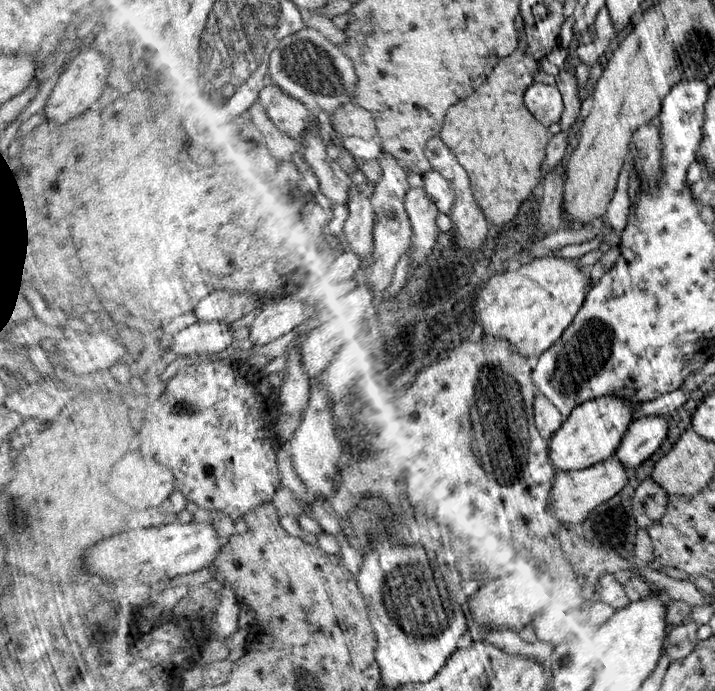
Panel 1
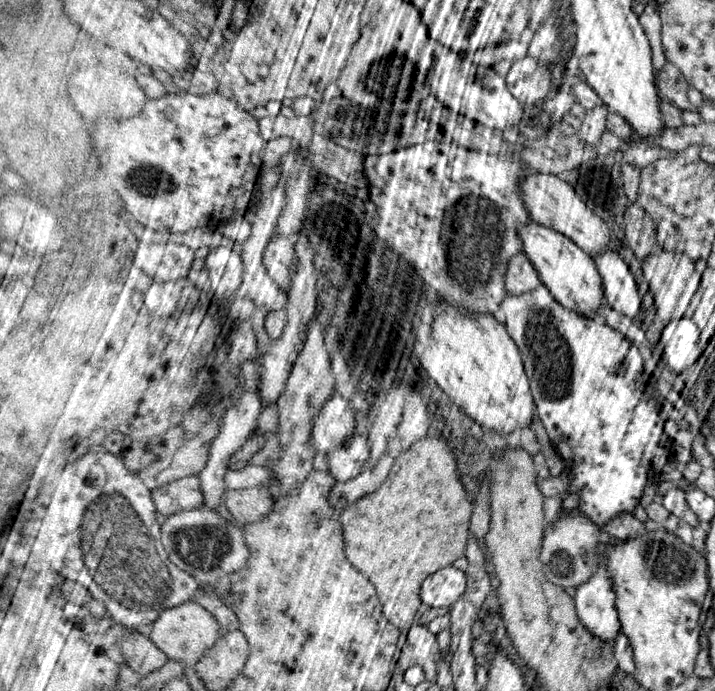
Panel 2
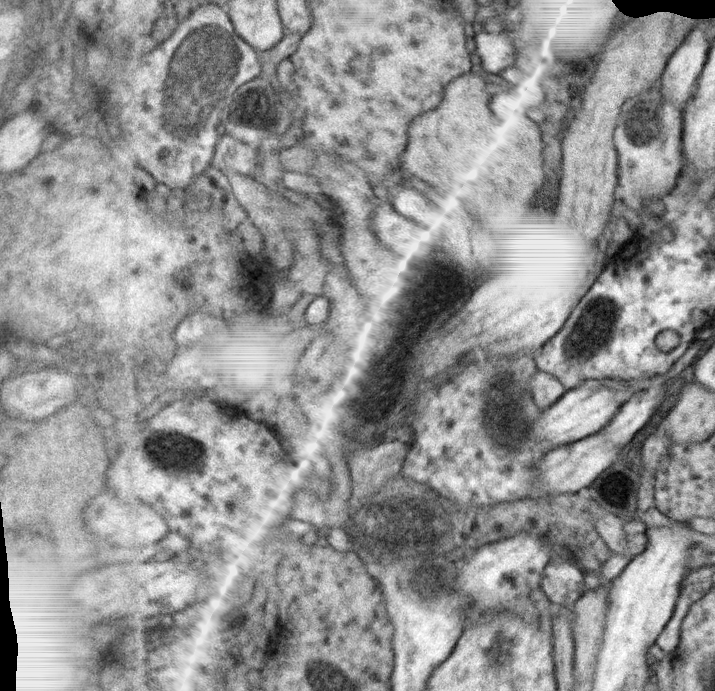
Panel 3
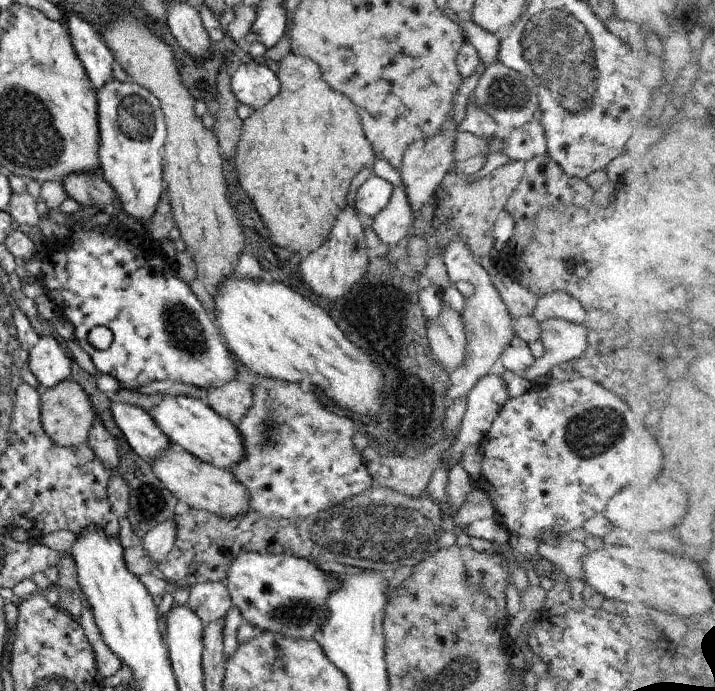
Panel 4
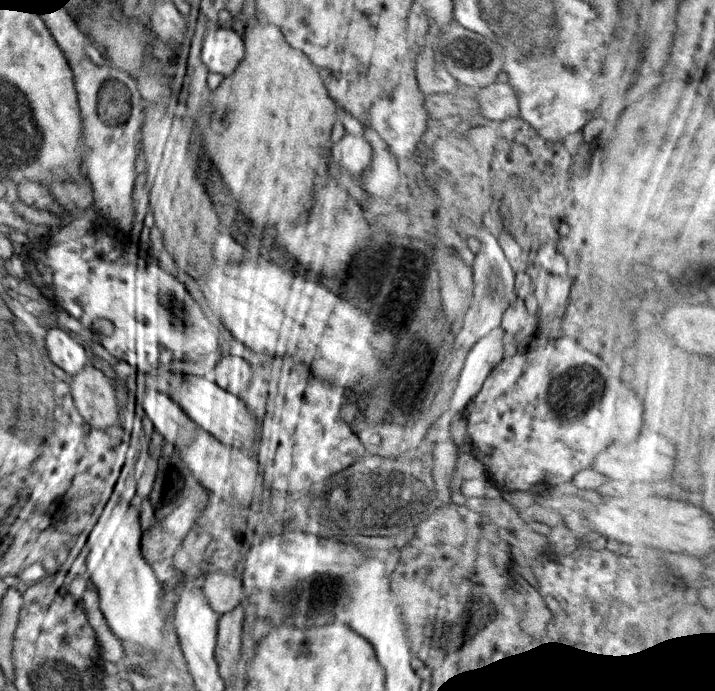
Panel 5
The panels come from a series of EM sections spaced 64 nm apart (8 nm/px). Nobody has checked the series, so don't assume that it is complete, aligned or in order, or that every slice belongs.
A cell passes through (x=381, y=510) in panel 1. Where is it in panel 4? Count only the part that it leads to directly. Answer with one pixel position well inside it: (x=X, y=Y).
(x=352, y=636)

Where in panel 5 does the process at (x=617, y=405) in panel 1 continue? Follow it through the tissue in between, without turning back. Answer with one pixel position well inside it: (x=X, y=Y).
(x=228, y=420)

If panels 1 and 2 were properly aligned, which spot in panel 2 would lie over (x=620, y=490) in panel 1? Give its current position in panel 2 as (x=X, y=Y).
(x=608, y=230)

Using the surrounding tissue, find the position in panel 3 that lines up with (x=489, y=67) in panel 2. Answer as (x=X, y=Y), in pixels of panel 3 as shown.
(x=524, y=593)

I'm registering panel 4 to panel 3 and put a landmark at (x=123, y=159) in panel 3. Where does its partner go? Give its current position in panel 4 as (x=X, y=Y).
(x=643, y=145)

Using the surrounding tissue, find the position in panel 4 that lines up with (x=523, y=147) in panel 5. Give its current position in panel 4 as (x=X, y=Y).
(x=543, y=187)

